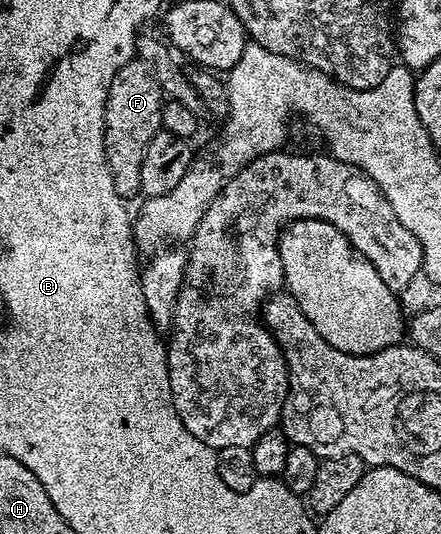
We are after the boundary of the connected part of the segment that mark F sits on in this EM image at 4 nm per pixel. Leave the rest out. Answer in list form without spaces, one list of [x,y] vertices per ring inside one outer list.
[[[134,57],[112,80],[108,88],[106,115],[104,116],[104,152],[106,163],[112,176],[112,184],[123,200],[139,197],[140,164],[144,164],[144,152],[158,131],[162,129],[162,107],[164,95],[156,76],[144,64],[144,60]]]

